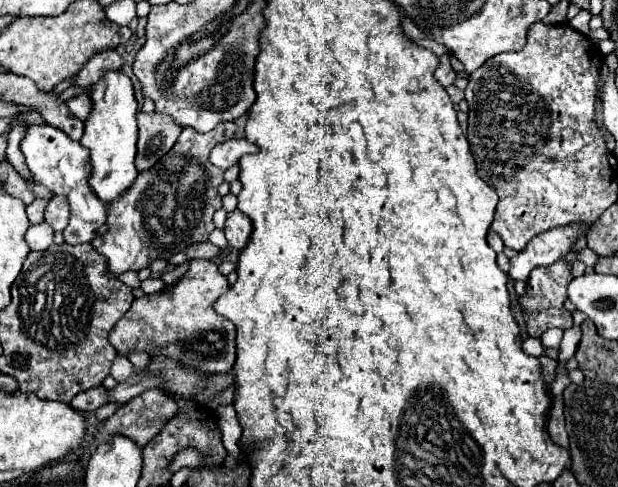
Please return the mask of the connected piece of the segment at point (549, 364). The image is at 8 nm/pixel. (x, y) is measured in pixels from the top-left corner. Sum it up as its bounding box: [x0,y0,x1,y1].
[539,356,557,384]

